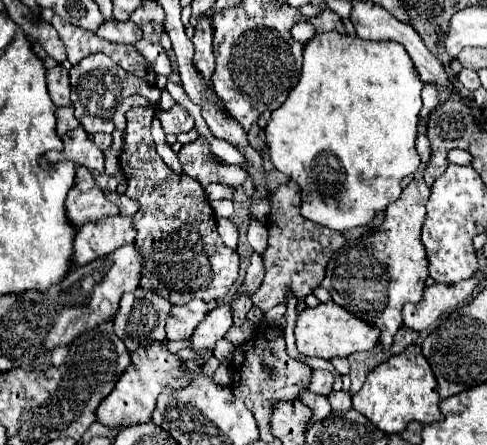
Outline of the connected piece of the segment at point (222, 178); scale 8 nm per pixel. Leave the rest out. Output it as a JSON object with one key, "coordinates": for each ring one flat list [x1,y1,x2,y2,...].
{"coordinates":[[198,137,194,143,184,145,178,157,186,175,196,179,202,187,210,183,226,183,230,187,238,187,248,179,248,173,244,169,226,163,216,163,210,155,208,141,202,137]]}

